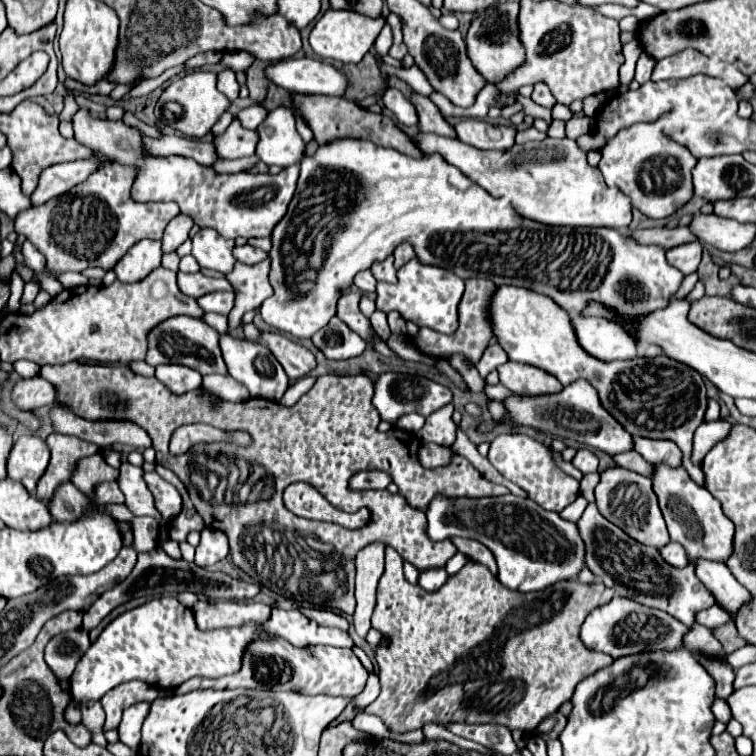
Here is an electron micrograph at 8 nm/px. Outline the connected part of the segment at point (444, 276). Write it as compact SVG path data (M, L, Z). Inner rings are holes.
M416 258L406 262L398 270L398 282L396 284L386 284L378 282L378 298L376 298L376 308L382 312L398 310L406 320L414 320L418 326L428 326L432 330L452 334L458 326L458 302L464 292L464 280L458 278L456 274L450 274L450 270L438 268L438 266L426 266L420 264Z

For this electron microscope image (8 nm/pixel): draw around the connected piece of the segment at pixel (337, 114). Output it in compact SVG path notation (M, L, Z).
M296 94L294 98L296 98L296 108L302 110L302 116L310 124L310 128L314 132L314 138L320 146L330 144L332 140L338 140L338 138L356 138L356 140L368 140L368 142L374 142L378 146L400 150L402 154L406 154L410 158L424 158L424 154L418 150L418 146L414 146L412 138L386 114L374 114L366 108L360 108L358 104L354 104L350 100L336 98L336 96Z

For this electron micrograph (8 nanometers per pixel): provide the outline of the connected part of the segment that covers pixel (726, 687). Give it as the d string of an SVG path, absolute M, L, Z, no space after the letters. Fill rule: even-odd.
M700 658L700 662L704 666L708 666L710 674L716 680L716 698L728 700L728 696L734 692L734 670L728 664L722 664L718 660L706 660Z

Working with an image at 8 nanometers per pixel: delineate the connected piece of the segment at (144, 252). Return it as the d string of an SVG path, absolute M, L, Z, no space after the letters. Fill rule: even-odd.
M142 240L134 244L114 266L114 274L122 282L138 282L150 274L150 270L158 268L162 260L160 242Z

